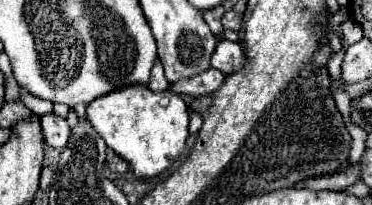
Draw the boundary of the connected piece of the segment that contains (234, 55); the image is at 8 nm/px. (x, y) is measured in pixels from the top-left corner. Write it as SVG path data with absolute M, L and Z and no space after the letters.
M233 41L217 43L211 67L229 75L229 73L237 73L241 65L247 65L247 55L239 43L233 43Z

